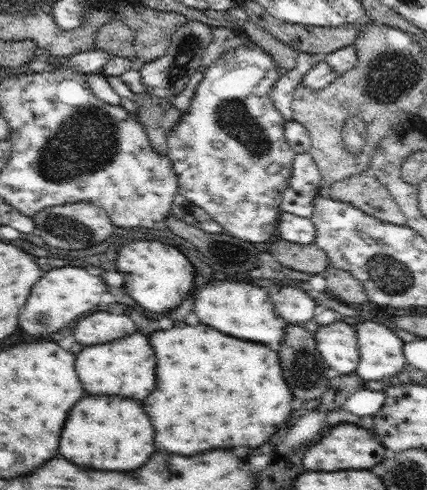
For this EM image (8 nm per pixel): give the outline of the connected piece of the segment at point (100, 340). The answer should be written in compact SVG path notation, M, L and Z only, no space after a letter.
M96 312L80 322L76 322L74 336L80 344L104 344L118 340L122 336L134 334L136 326L126 314L110 314L110 312Z

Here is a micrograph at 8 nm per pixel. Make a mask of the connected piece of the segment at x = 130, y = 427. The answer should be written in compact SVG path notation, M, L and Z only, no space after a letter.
M84 396L78 400L60 438L60 454L66 460L94 470L136 470L152 452L154 426L144 406L122 396Z

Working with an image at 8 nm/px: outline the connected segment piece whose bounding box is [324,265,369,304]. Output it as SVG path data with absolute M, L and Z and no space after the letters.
M329 265L324 276L327 280L327 288L330 295L338 294L340 300L346 300L351 304L362 304L362 302L369 300L364 290L365 286L346 270L333 268L332 265Z

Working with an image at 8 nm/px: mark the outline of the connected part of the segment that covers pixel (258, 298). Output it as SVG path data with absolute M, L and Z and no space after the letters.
M210 280L200 290L196 290L194 314L200 322L236 338L252 340L258 344L266 344L279 352L284 338L285 328L289 325L276 311L272 299L264 286L252 286L246 282L232 280Z

